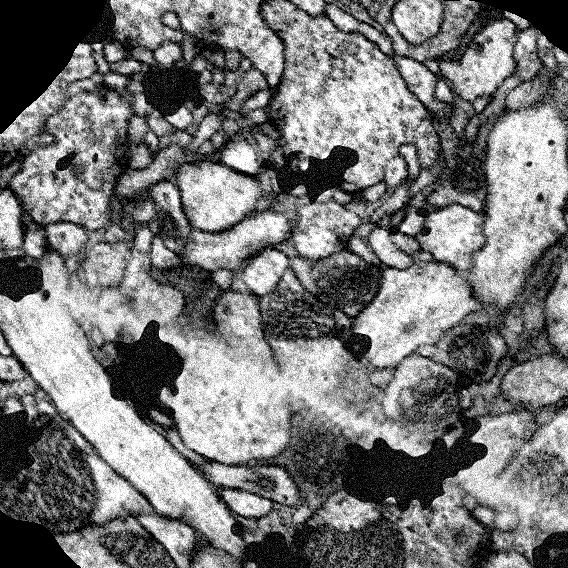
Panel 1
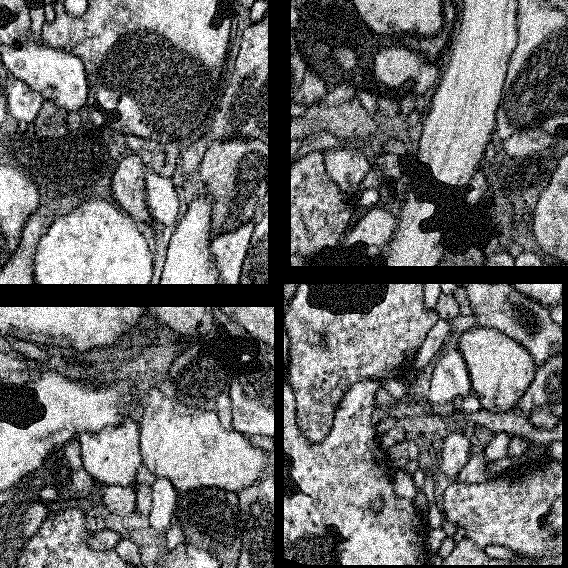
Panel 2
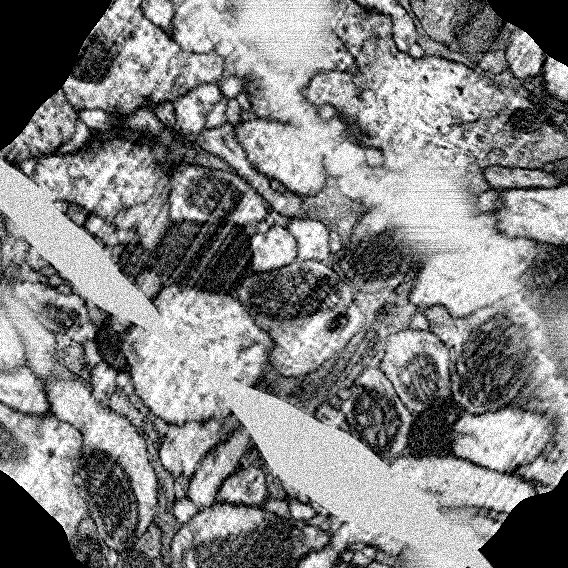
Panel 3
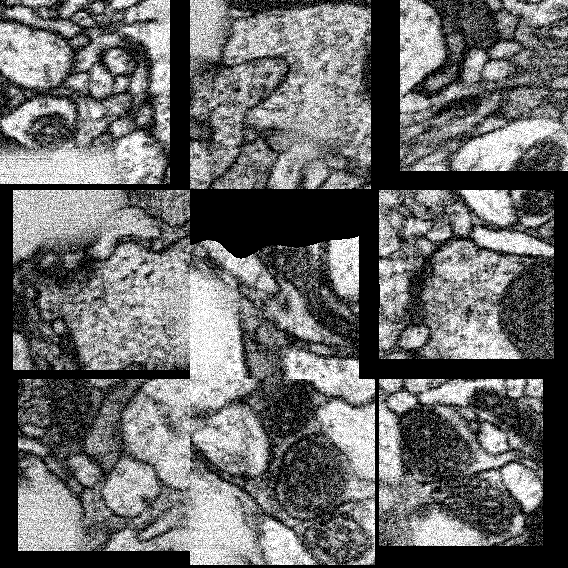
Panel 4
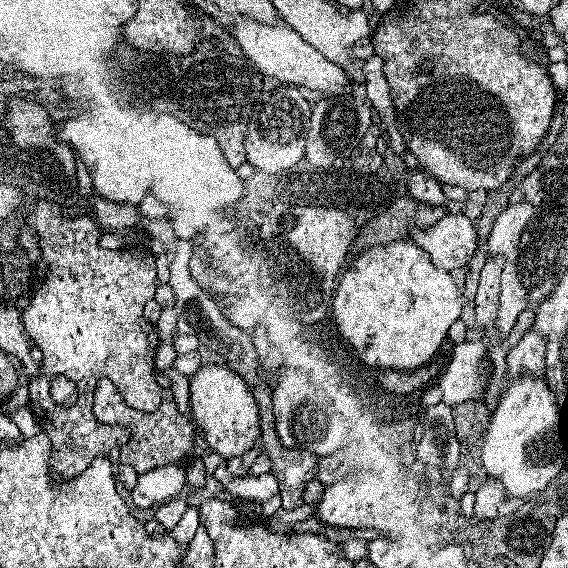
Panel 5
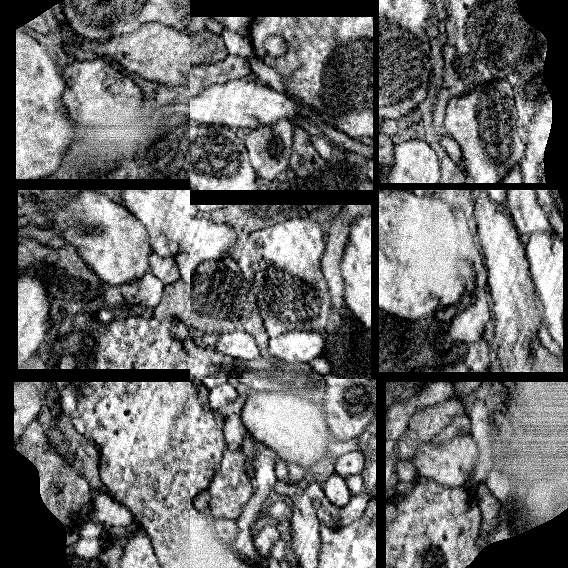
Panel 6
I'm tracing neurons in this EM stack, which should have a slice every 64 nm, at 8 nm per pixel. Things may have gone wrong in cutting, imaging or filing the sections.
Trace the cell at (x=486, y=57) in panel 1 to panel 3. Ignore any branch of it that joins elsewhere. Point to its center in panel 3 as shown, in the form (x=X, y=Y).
(x=524, y=47)

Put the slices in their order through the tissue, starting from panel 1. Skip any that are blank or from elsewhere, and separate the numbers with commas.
1, 2, 6, 4, 5, 3

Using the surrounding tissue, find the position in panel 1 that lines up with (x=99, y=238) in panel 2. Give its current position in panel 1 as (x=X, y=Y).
(x=250, y=424)

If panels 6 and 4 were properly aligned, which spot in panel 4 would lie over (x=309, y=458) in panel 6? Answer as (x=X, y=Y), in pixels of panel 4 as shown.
(x=73, y=58)

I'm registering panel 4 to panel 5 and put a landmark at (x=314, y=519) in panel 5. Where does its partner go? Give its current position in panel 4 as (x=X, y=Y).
(x=141, y=125)

